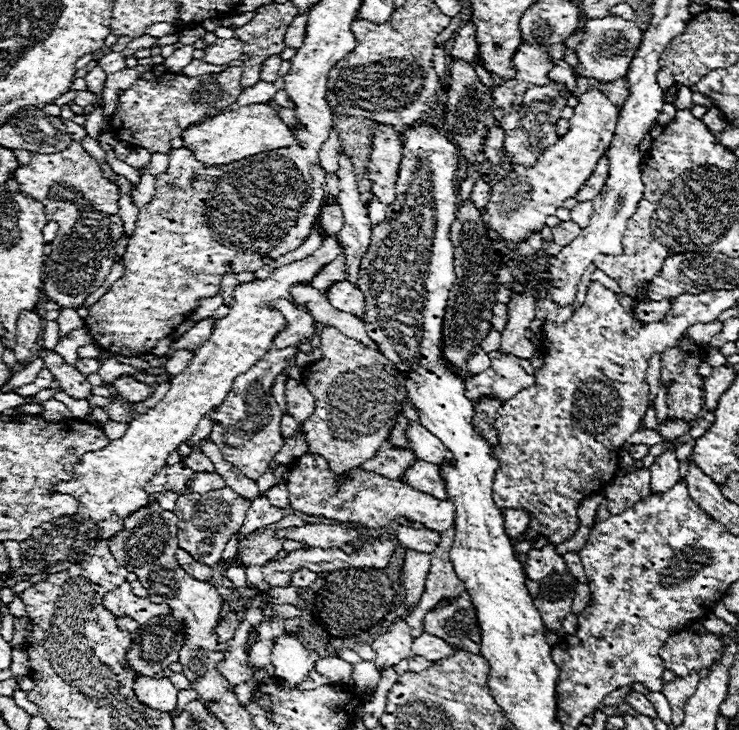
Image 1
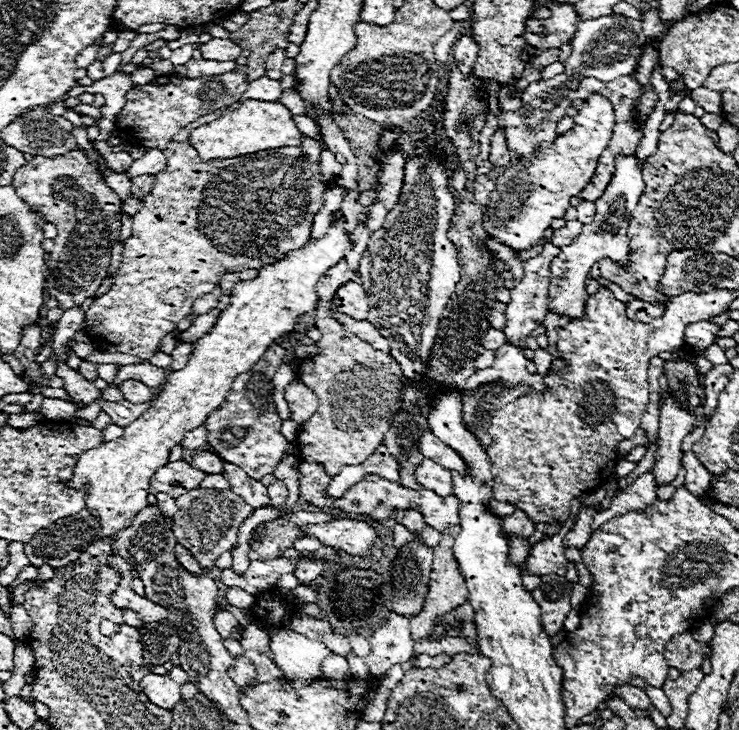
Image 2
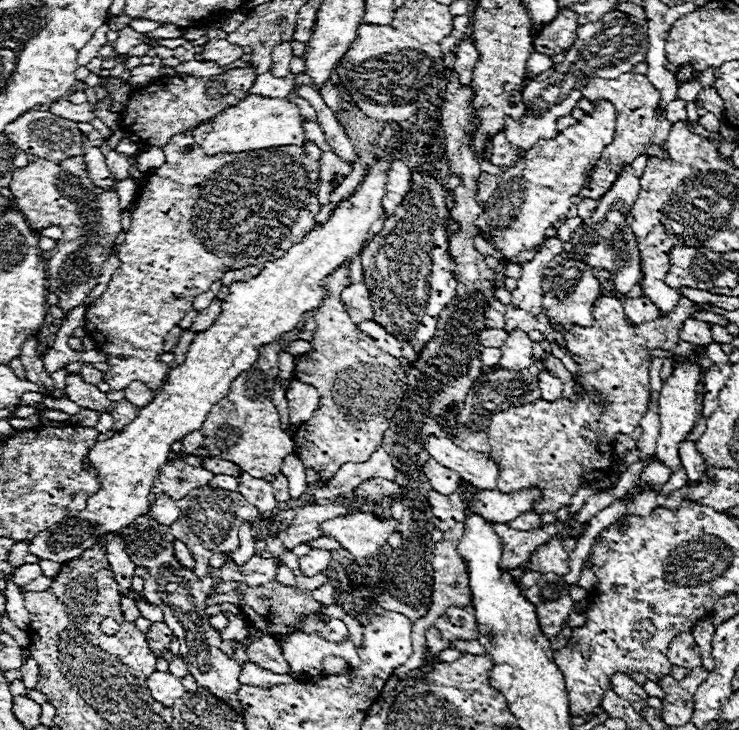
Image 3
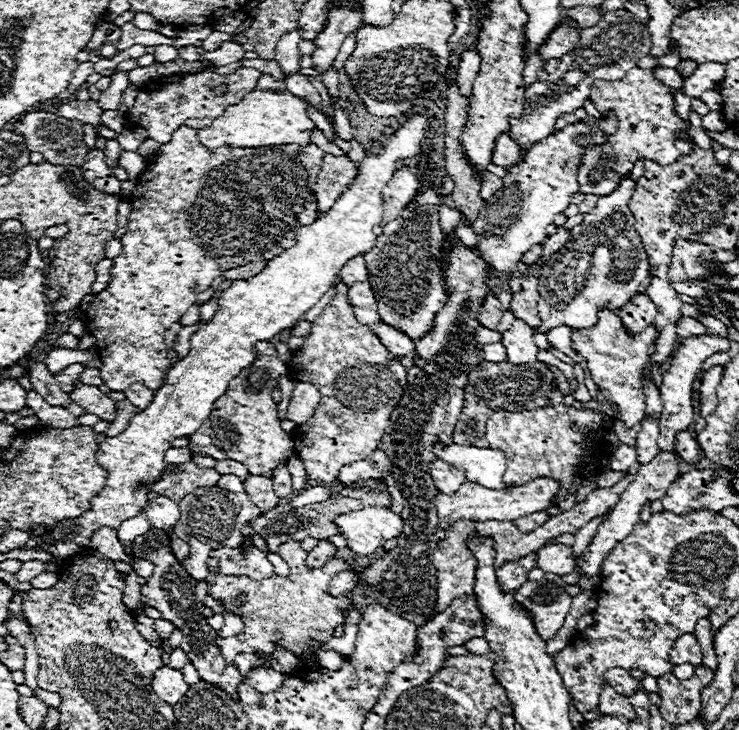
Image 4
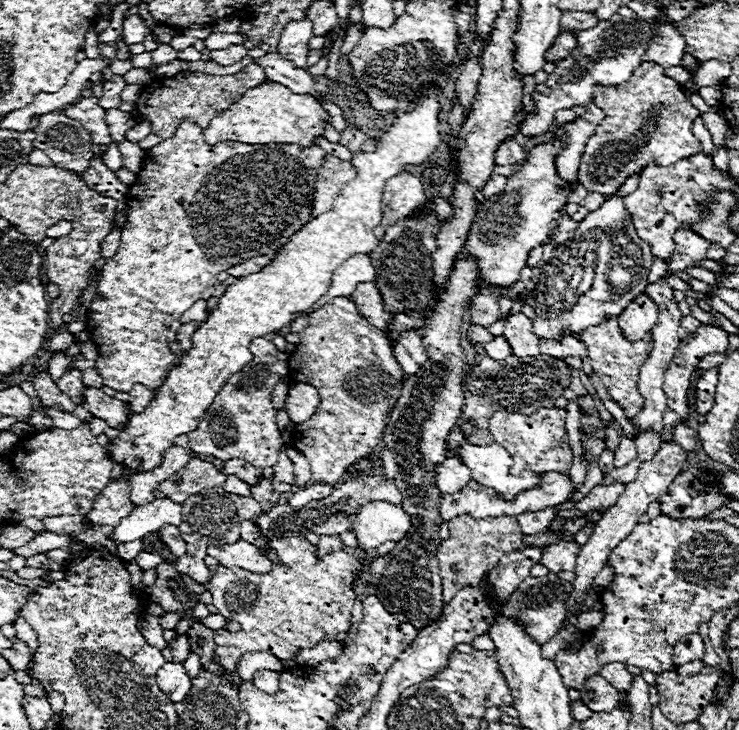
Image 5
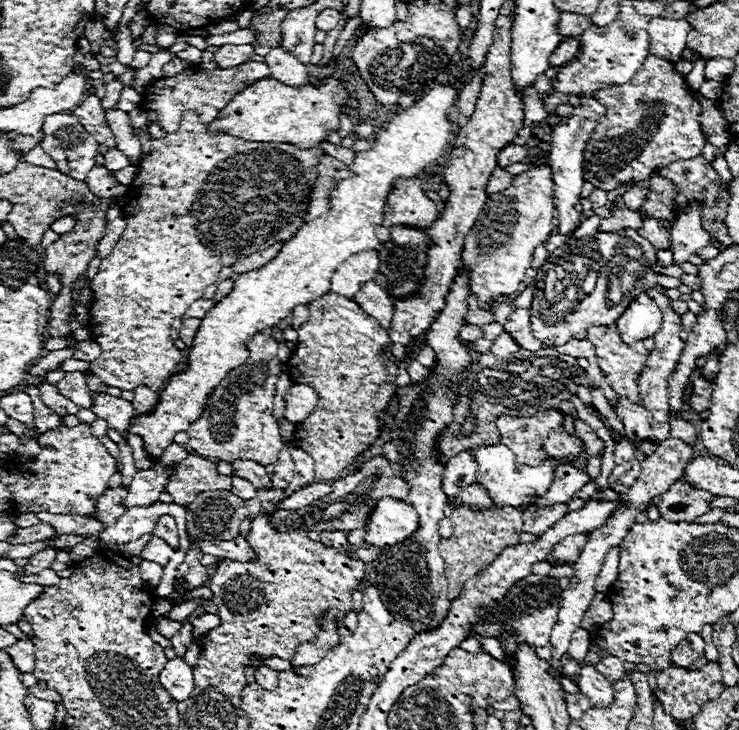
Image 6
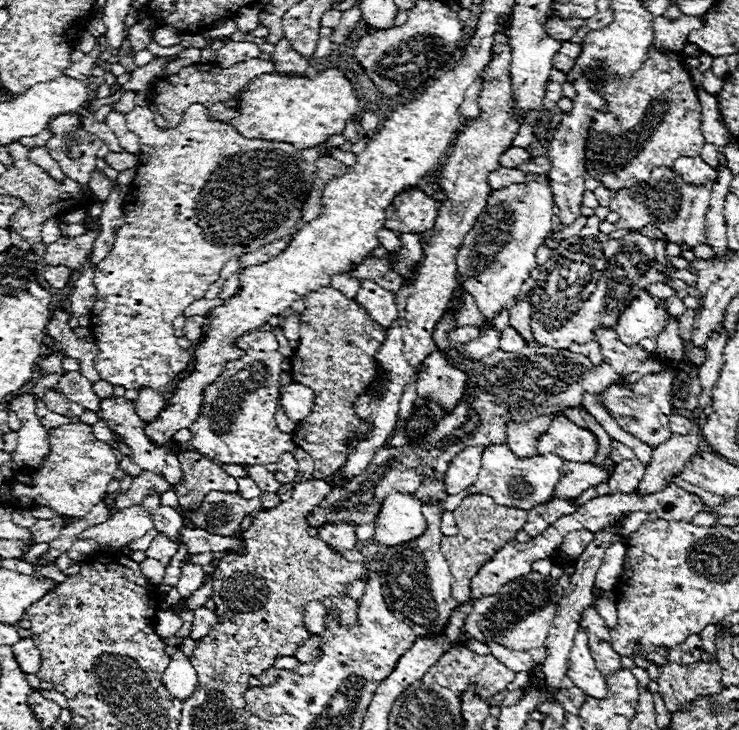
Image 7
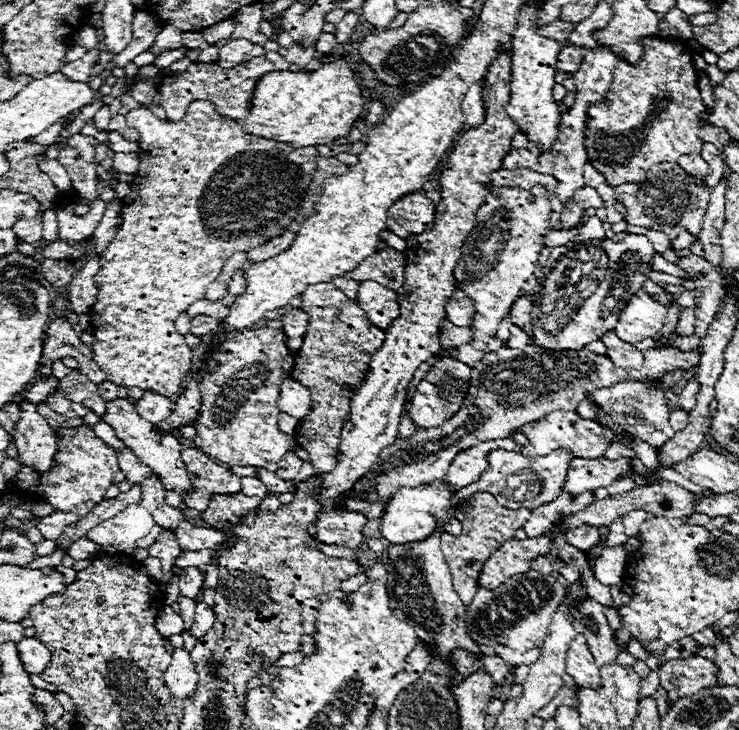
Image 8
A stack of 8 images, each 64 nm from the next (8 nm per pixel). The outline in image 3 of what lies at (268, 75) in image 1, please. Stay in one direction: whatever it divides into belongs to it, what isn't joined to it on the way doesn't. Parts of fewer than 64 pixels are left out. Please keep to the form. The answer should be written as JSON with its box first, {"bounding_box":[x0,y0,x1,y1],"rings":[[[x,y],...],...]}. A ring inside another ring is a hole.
{"bounding_box":[270,40,294,76],"rings":[[[292,40],[288,42],[282,42],[278,48],[274,48],[272,52],[272,68],[270,72],[274,76],[288,76],[290,74],[290,60],[294,58],[292,54]]]}

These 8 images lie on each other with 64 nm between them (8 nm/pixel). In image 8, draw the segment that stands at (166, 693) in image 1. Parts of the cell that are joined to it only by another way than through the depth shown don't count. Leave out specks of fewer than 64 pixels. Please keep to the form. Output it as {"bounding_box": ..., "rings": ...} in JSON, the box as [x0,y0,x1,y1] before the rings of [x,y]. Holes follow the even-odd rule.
{"bounding_box":[164,648,198,698],"rings":[[[176,648],[172,654],[172,664],[168,666],[164,680],[170,688],[170,692],[176,698],[188,698],[196,690],[198,684],[198,672],[196,664],[190,660],[190,652],[184,648]]]}

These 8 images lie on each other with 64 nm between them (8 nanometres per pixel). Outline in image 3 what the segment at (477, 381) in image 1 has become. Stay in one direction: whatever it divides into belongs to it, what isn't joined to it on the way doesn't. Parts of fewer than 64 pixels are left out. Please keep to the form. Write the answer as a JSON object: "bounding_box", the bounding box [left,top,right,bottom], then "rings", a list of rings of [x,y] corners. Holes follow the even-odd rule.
{"bounding_box":[494,328,564,402],"rings":[[[520,328],[512,330],[500,348],[502,348],[502,360],[500,360],[498,366],[494,366],[494,368],[522,370],[522,368],[534,364],[532,340],[530,340],[528,334],[526,334],[524,330],[520,330]],[[540,375],[539,380],[542,398],[544,398],[544,400],[554,402],[554,400],[560,400],[560,398],[562,398],[564,384],[562,384],[558,378],[551,375]]]}

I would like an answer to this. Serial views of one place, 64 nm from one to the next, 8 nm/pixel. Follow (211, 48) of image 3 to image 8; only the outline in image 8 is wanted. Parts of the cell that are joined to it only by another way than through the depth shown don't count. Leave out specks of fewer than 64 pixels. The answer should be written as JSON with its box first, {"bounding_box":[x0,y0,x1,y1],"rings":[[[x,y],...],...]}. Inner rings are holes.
{"bounding_box":[218,39,266,68],"rings":[[[245,39],[230,40],[228,44],[224,44],[220,48],[220,54],[218,54],[218,64],[228,68],[228,66],[237,66],[244,60],[250,60],[254,56],[262,56],[266,50],[262,46],[256,46],[256,44],[250,44]]]}

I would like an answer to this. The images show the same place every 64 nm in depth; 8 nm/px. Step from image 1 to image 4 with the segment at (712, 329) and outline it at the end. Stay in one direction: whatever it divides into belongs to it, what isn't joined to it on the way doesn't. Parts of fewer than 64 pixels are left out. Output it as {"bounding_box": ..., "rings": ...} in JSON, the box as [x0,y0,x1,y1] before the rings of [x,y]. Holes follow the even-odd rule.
{"bounding_box":[678,316,708,336],"rings":[[[684,316],[678,324],[678,336],[698,336],[702,332],[708,332],[708,328],[704,324],[700,324],[698,320],[690,318],[690,316]]]}

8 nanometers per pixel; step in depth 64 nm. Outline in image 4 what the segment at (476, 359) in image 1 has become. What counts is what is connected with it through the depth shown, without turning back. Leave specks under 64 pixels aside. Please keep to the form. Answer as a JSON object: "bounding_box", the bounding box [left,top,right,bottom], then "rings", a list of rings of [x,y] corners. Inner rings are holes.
{"bounding_box":[480,342,506,362],"rings":[[[496,342],[496,344],[486,344],[486,346],[480,346],[480,350],[484,352],[484,360],[488,362],[502,362],[506,360],[506,348],[502,342]]]}

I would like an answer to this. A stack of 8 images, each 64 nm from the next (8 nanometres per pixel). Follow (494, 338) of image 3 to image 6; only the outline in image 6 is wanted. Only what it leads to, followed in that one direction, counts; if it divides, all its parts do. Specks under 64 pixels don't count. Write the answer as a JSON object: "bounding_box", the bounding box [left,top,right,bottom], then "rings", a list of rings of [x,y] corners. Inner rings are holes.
{"bounding_box":[460,326,482,342],"rings":[[[464,326],[460,330],[460,340],[462,342],[476,342],[482,336],[482,328],[480,326]]]}

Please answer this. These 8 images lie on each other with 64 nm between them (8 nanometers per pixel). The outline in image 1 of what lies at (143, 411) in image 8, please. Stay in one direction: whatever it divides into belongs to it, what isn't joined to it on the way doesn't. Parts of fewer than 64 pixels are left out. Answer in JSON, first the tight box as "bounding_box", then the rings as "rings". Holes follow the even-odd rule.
{"bounding_box":[112,376,154,402],"rings":[[[124,376],[116,378],[116,382],[114,382],[112,386],[114,386],[114,388],[118,390],[118,394],[120,394],[124,400],[128,400],[128,402],[144,402],[144,400],[150,398],[152,392],[154,392],[154,388],[150,388],[148,384],[142,384],[142,382],[138,382],[138,380],[134,380],[134,378],[124,378]]]}

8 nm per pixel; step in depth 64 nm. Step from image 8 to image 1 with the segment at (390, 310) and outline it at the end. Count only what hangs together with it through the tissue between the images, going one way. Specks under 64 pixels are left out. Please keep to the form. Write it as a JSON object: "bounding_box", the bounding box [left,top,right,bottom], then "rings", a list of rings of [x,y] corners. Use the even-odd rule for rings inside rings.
{"bounding_box":[328,280,364,318],"rings":[[[348,280],[342,282],[342,284],[334,284],[334,288],[330,288],[328,292],[328,302],[342,310],[342,312],[348,312],[348,314],[354,314],[356,318],[362,318],[364,316],[364,294],[358,286],[350,284]]]}

